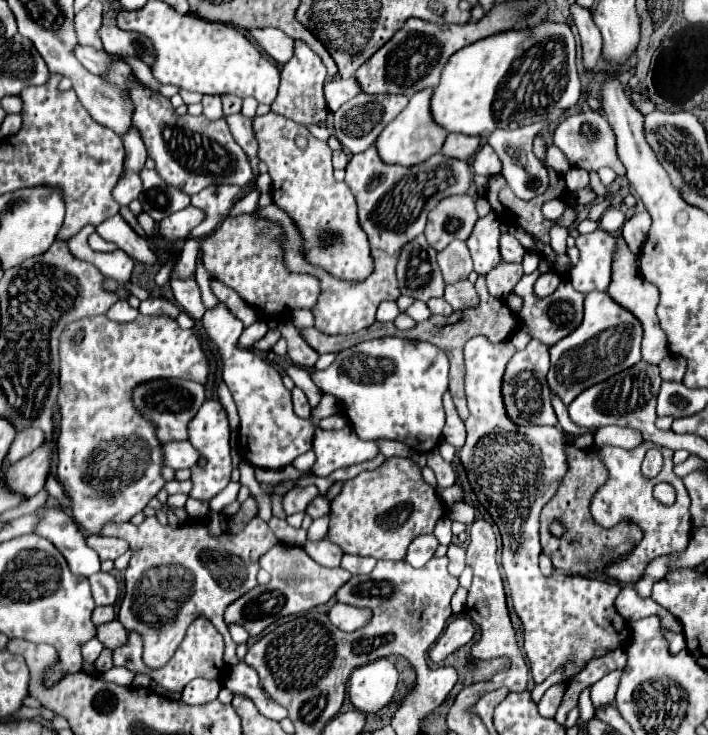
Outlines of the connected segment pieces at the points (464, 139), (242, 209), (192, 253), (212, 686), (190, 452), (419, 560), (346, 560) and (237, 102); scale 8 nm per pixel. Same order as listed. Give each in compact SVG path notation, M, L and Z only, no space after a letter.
M449 134L445 138L445 144L441 148L441 154L447 158L457 158L457 160L467 160L471 158L477 148L479 148L481 140L479 138L469 138L469 136L461 136L461 134Z
M259 190L252 191L235 204L230 213L230 216L235 217L242 213L252 213L256 208L259 198L260 198L260 191Z
M211 232L207 234L201 234L197 238L191 238L185 242L181 254L179 254L179 260L177 260L177 266L173 270L173 276L175 278L187 278L187 276L193 276L195 274L195 258L197 258L197 250L201 248L201 240L211 236Z
M195 678L191 680L183 690L183 700L187 704L205 704L217 698L219 690L223 688L223 682L219 678L207 680L207 678Z
M167 442L163 444L165 450L165 464L181 470L181 468L193 468L199 460L199 452L191 446L191 442Z
M423 534L423 536L419 536L419 538L413 540L413 544L407 550L407 558L405 560L413 568L423 568L433 558L437 546L439 546L439 542L437 542L437 538L433 534L429 534L429 536Z
M345 554L341 566L345 570L349 570L353 576L355 574L371 574L371 570L375 568L375 558L361 558L361 556L353 556L353 554Z
M223 94L223 96L221 96L221 102L223 102L223 114L225 114L225 116L237 114L237 112L241 110L241 98L237 98L237 96Z

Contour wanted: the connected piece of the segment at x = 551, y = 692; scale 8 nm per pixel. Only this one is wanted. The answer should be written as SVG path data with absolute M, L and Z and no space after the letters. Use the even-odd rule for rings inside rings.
M555 684L555 686L551 686L551 688L543 694L543 698L541 698L541 702L539 702L539 714L541 714L543 718L553 718L553 716L555 716L557 708L559 708L559 702L561 702L561 698L563 698L563 692L565 692L565 688L559 686L559 684Z

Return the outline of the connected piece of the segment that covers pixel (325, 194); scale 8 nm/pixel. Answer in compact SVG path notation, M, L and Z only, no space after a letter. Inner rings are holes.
M269 112L265 116L253 118L253 132L257 138L257 158L263 160L269 166L271 176L271 198L273 204L277 204L281 210L289 214L289 218L295 222L301 240L303 240L303 256L309 264L319 266L327 270L333 278L345 280L345 282L363 282L373 272L373 256L369 250L369 240L363 228L359 226L357 218L357 200L349 186L345 182L337 182L333 178L333 166L331 166L331 148L317 140L305 126L279 116L275 112Z

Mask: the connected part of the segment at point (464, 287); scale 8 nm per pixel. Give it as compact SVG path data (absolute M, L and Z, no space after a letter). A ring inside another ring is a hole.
M465 280L465 282L455 282L453 286L445 288L445 300L453 306L453 310L465 310L465 308L477 308L479 306L479 296L475 292L475 286Z

